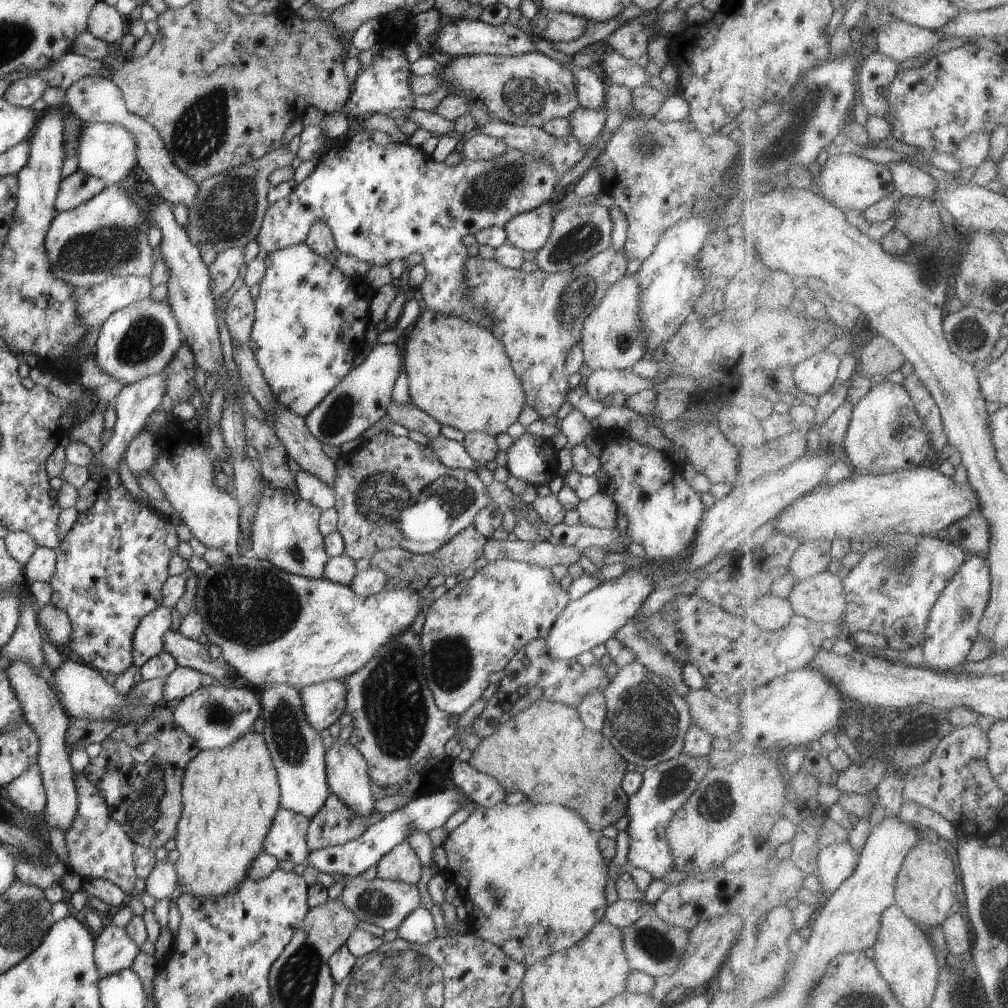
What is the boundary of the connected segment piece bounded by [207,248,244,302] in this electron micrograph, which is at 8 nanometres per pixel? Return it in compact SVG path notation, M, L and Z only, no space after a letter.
M231 248L216 255L216 260L207 266L211 276L211 291L218 302L234 284L244 264L243 249Z

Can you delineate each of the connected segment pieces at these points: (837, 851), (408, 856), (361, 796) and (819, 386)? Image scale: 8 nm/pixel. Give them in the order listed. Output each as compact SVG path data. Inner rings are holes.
M849 840L846 842L830 844L822 849L820 854L820 878L822 878L822 884L826 888L824 894L833 895L838 892L838 889L858 870L861 863L863 851L857 851Z
M402 841L376 863L376 878L416 885L420 880L422 865L411 844Z
M337 739L326 749L325 754L327 783L329 792L334 793L340 800L343 800L357 815L362 815L371 822L374 821L377 813L374 809L375 800L372 799L371 778L368 774L368 765L360 751L349 741Z
M820 352L813 358L804 360L794 370L797 392L821 398L834 389L840 376L840 364L843 358L832 352Z

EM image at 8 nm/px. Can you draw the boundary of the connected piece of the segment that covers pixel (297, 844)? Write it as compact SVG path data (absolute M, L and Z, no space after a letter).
M280 808L263 842L263 851L278 860L307 865L310 853L305 841L310 819Z

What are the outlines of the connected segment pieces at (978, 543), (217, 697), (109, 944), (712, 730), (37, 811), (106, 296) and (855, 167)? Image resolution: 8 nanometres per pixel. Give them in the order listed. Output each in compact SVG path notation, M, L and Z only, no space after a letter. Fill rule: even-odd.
M982 512L966 516L960 523L949 529L954 543L960 544L973 554L988 555L992 548L992 524Z
M243 683L201 686L185 696L173 711L172 721L184 729L200 750L221 749L235 743L238 738L254 728L254 721L262 713L258 692Z
M112 923L95 934L94 948L94 960L101 977L130 969L141 951L125 927Z
M707 689L688 690L684 696L690 706L691 724L700 724L702 730L714 739L724 738L740 728L740 706L737 699L722 699Z
M37 764L28 767L15 781L12 781L4 793L19 808L33 815L42 815L47 801L42 775Z
M115 276L91 287L75 287L72 298L81 323L87 329L100 328L117 310L151 296L149 277Z
M842 154L829 156L827 165L819 176L821 195L844 211L856 210L862 214L874 204L880 203L898 193L894 172L884 164L877 164L860 157L860 154Z

